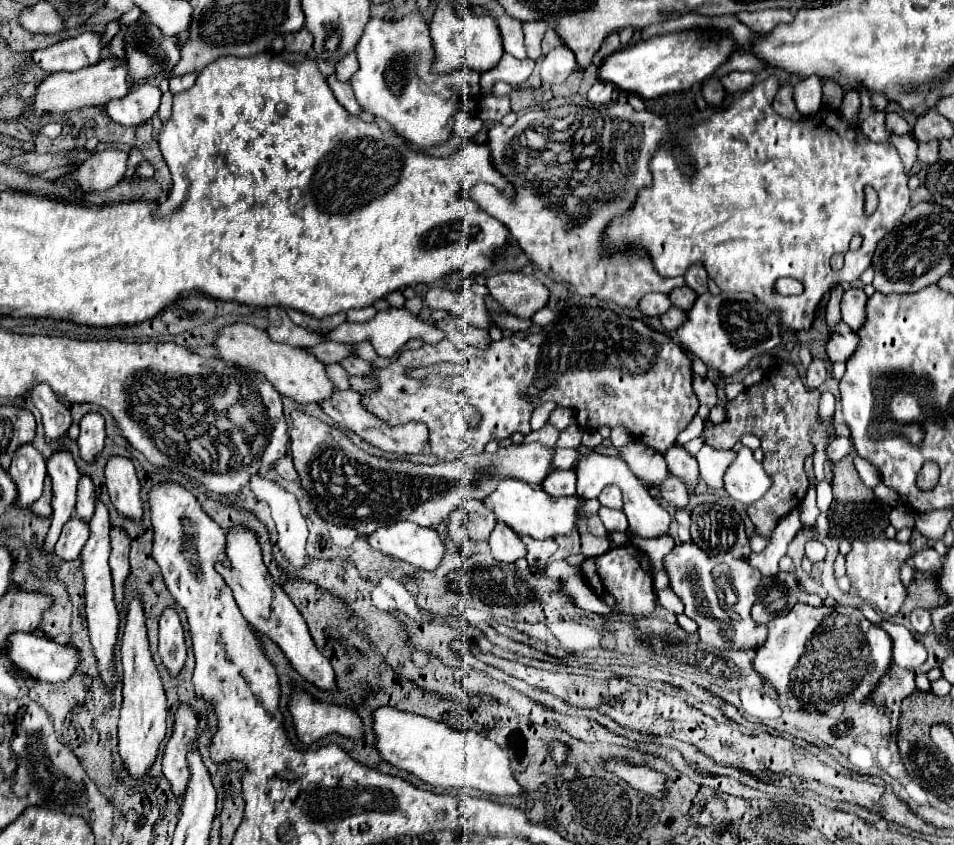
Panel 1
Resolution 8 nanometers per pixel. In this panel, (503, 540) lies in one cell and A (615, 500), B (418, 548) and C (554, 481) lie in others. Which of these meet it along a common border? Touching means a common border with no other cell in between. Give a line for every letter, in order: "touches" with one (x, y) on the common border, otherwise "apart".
A: apart
B: apart
C: apart

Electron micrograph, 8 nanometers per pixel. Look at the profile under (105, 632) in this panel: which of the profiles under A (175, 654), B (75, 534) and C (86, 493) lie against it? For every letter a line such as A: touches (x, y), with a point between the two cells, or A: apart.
A: apart
B: touches (86, 541)
C: touches (93, 510)

